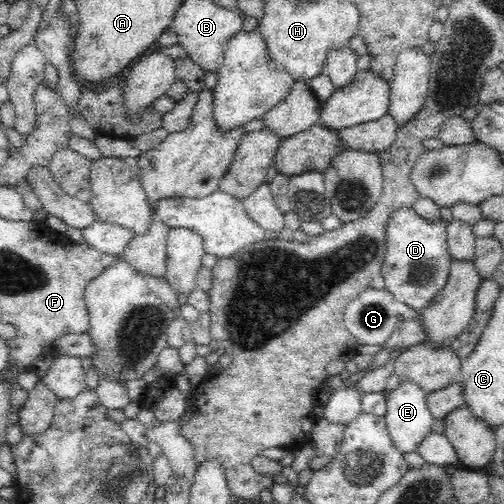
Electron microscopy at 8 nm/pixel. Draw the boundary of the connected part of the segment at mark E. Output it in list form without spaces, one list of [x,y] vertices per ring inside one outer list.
[[[406,380],[400,382],[397,388],[390,390],[385,388],[384,393],[387,398],[387,410],[384,417],[394,445],[403,453],[417,451],[422,440],[433,432],[434,415],[430,413],[426,391],[418,383]]]

